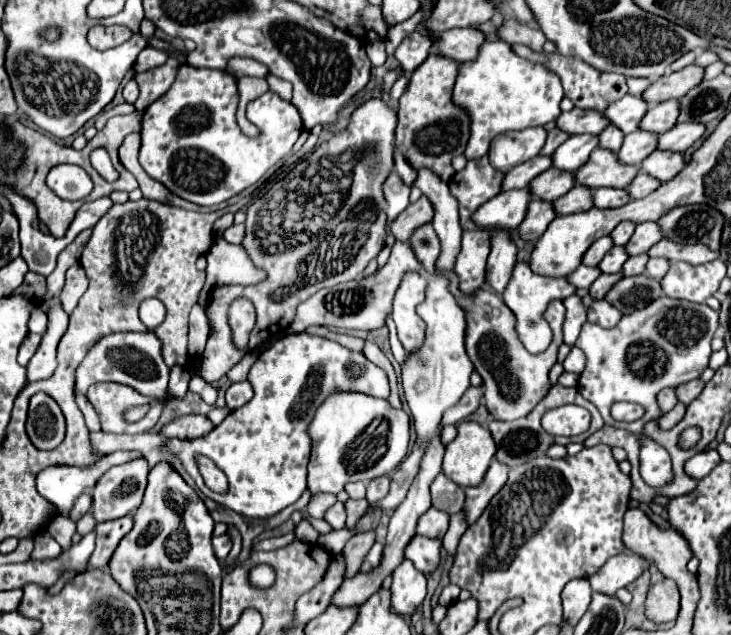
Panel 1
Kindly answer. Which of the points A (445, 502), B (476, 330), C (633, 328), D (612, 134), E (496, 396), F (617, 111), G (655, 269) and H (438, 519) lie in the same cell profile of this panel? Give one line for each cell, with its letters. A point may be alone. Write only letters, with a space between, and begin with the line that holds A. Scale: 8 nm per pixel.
A
B E
C
D
F
G
H

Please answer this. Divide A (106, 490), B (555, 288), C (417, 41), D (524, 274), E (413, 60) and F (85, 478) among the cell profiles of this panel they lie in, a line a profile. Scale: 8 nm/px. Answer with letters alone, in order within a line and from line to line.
A
B D
C E
F

